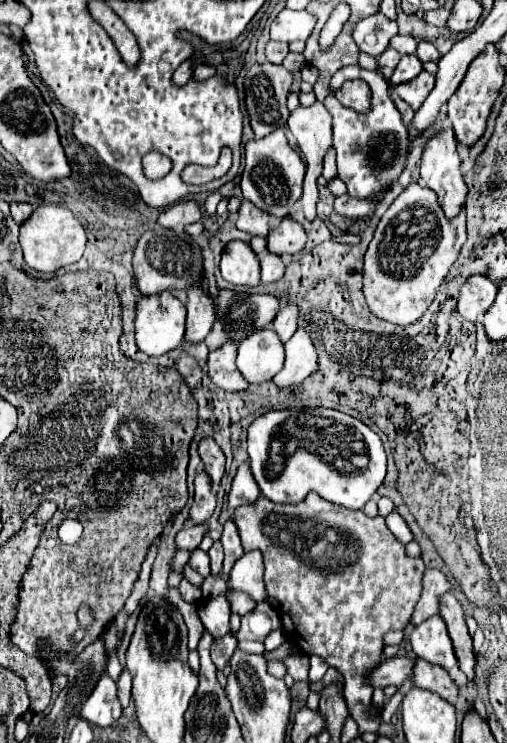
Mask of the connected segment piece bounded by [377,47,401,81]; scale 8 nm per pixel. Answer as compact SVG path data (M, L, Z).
M387 47L387 49L381 53L377 65L379 65L379 71L381 71L381 75L383 75L385 81L393 75L393 71L395 71L399 59L401 59L401 53L395 51L395 49L391 49L391 47Z

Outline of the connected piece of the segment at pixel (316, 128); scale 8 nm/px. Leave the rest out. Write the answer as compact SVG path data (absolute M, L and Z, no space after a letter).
M315 101L311 107L297 107L289 121L289 131L293 133L301 153L303 153L303 159L305 159L305 165L307 165L307 173L305 173L305 183L303 183L303 197L301 197L301 207L303 207L303 213L307 217L307 221L313 221L317 215L315 215L315 203L317 203L317 197L319 197L319 189L317 189L317 177L321 175L323 171L323 155L327 153L327 149L331 147L331 115L329 111L325 109L323 103Z

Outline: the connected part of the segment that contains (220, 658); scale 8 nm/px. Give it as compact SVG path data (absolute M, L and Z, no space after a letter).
M231 633L221 637L221 639L217 639L217 641L213 641L213 645L211 645L211 659L213 659L215 667L223 669L229 663L233 651L235 651L235 637Z

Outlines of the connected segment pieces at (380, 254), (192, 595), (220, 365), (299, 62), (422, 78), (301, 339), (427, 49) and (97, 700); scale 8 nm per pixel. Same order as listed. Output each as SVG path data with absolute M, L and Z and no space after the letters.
M411 183L381 217L365 253L363 293L371 313L395 325L417 323L433 303L465 239L465 211L449 221L437 205L437 195L419 183Z
M187 579L181 581L179 591L181 591L181 595L183 595L183 599L185 599L187 603L197 603L197 601L201 599L201 589L195 587L195 585L191 585Z
M229 339L219 349L209 351L209 361L207 361L211 381L231 393L245 391L249 387L247 379L241 375L241 371L235 365L235 357L237 357L237 343Z
M289 53L283 61L283 67L289 71L299 71L299 69L303 69L303 65L305 65L303 53Z
M421 71L415 79L411 79L409 83L401 83L395 87L395 93L409 105L413 107L413 111L417 111L421 107L421 103L425 101L425 97L429 95L429 91L433 89L435 77Z
M299 327L295 335L285 343L285 367L273 377L273 383L277 387L299 385L317 369L319 365L313 341L307 329Z
M419 41L417 57L419 57L423 63L427 63L427 61L439 61L439 59L441 59L437 47L433 47L433 43L429 43L429 41Z
M101 673L101 679L97 681L97 687L85 701L81 709L81 717L97 727L109 727L121 717L121 703L117 699L117 685L107 675Z

